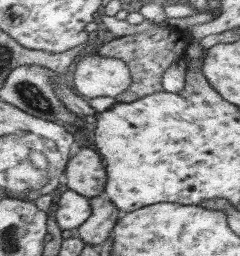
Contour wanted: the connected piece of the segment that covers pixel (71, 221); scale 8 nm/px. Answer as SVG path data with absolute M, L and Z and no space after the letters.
M68 189L61 192L58 210L55 214L55 221L60 227L60 231L75 232L90 218L90 214L91 205L88 198Z

